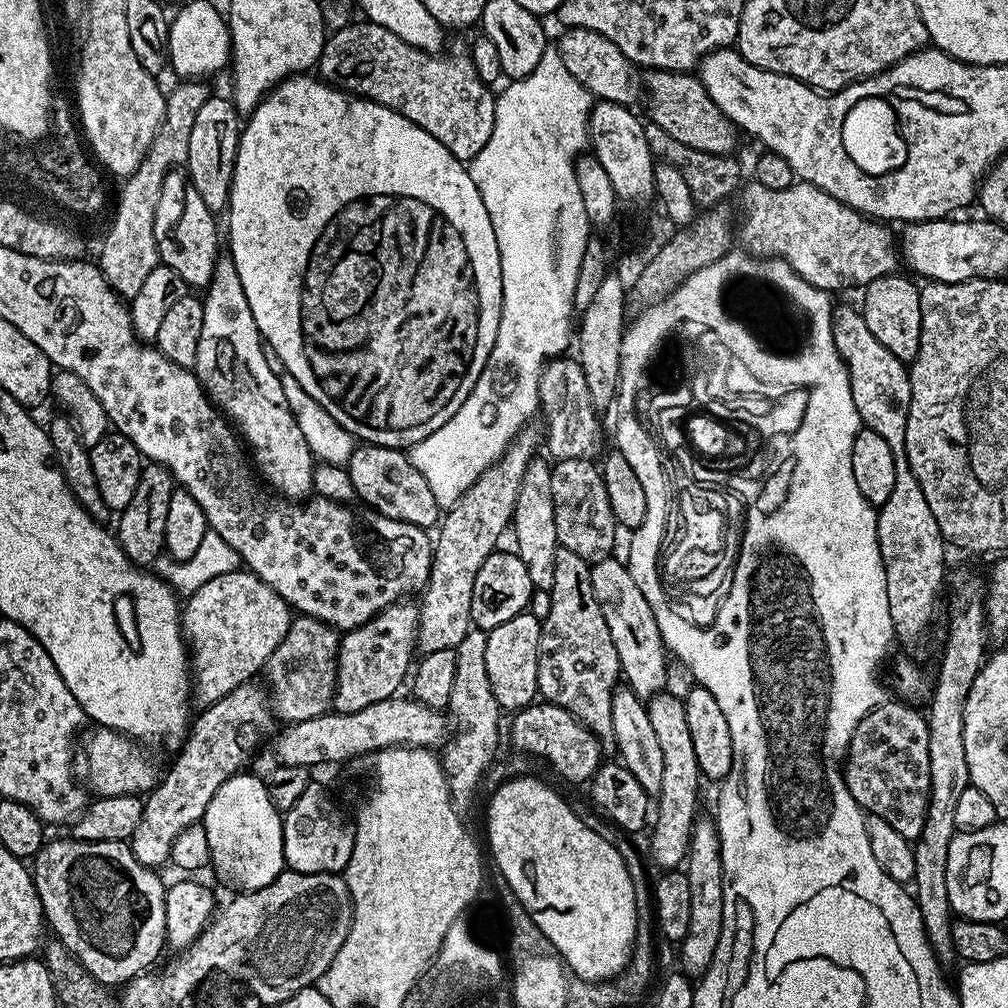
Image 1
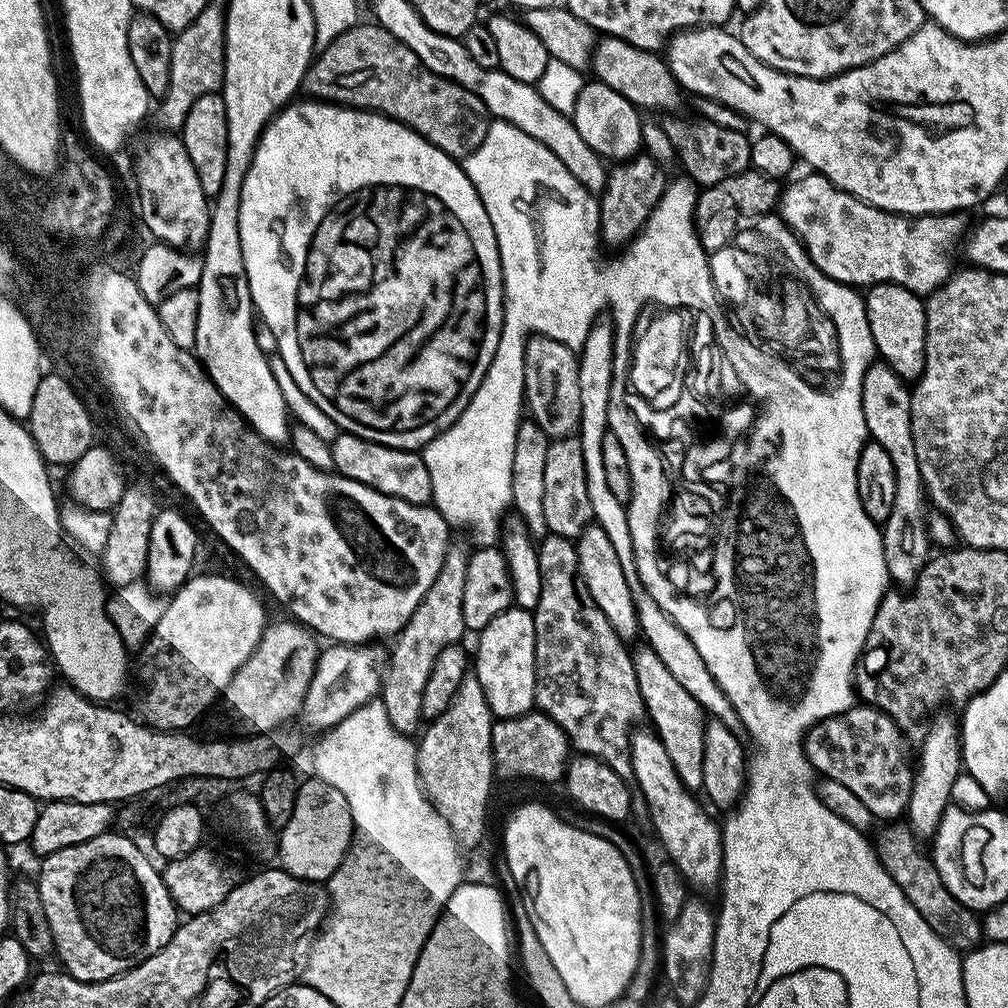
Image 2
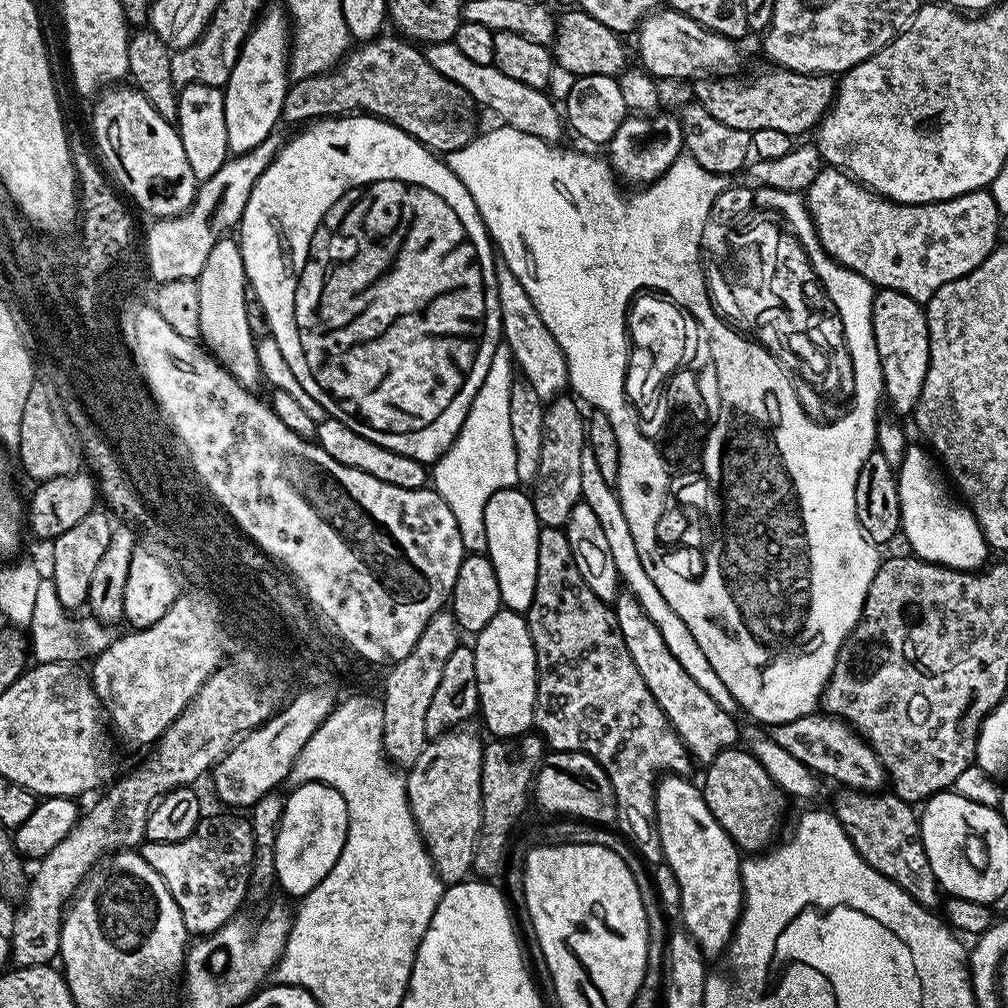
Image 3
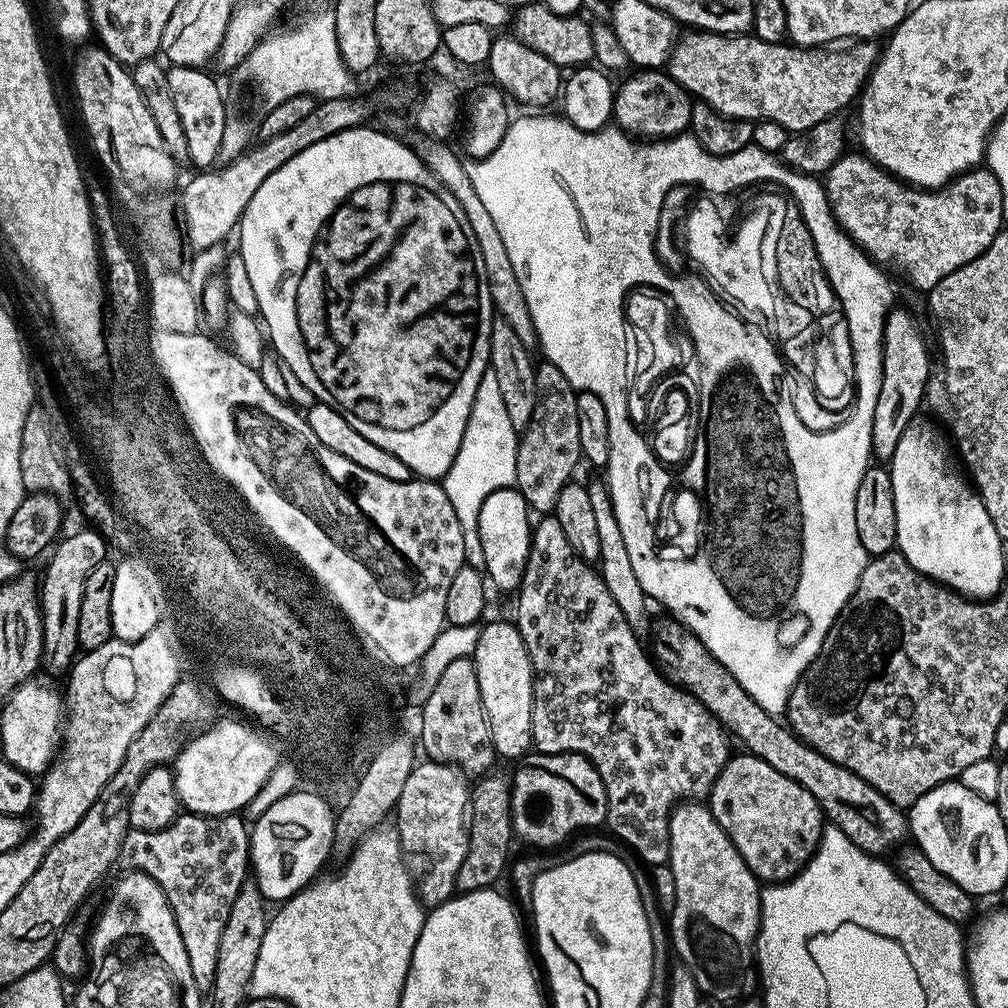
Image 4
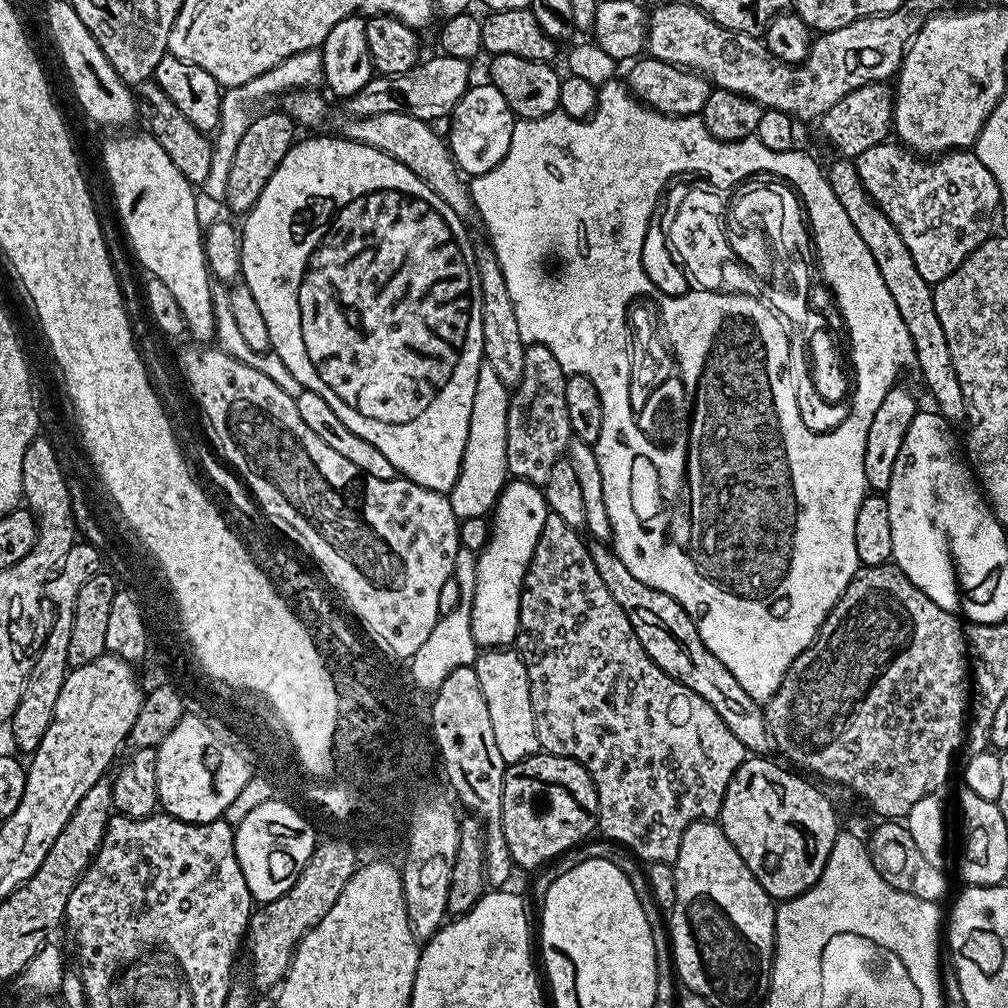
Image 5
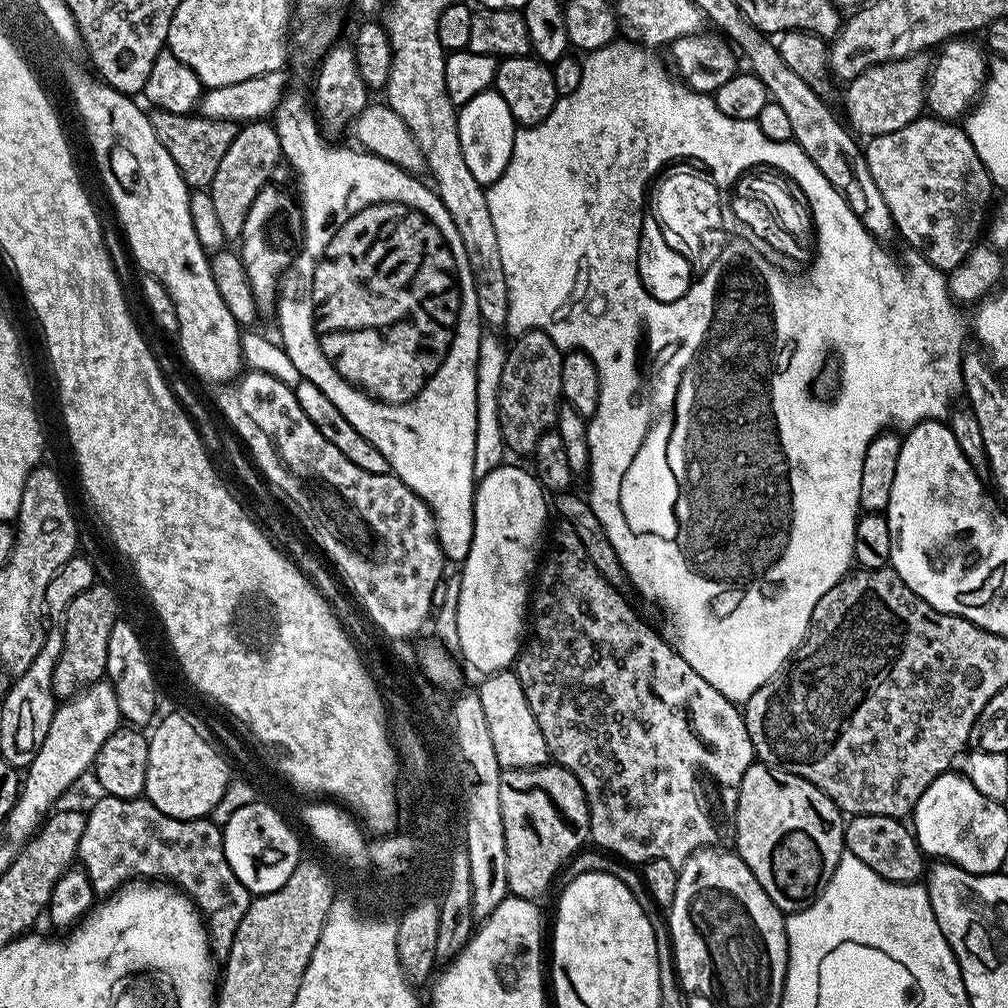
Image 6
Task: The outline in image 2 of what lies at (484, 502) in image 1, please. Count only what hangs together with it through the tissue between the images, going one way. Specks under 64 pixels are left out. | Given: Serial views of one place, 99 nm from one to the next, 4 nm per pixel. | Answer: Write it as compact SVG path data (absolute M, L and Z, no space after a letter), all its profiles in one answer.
M456 542L449 543L448 553L442 562L442 570L438 578L434 578L434 586L426 590L426 598L418 602L418 610L408 619L407 626L391 641L388 667L384 670L384 687L380 689L378 699L386 706L386 718L390 718L390 726L405 734L419 733L422 728L422 690L426 690L426 678L430 678L430 670L434 670L434 662L446 646L461 643L466 636L464 619L462 618L462 589L466 584L466 566L468 565L469 549L464 549Z

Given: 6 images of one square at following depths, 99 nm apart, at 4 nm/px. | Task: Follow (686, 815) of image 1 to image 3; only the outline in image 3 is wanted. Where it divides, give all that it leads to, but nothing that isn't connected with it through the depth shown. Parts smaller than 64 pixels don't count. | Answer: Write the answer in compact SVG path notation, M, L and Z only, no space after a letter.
M627 590L621 591L614 601L614 611L618 630L626 642L626 650L630 650L630 658L634 658L634 666L638 666L638 674L642 674L642 682L654 694L658 706L666 714L672 724L672 729L679 734L680 740L688 748L688 754L693 761L701 765L708 765L723 748L731 748L741 739L742 732L736 729L736 716L722 710L686 670L678 663L678 658L670 654L662 634L658 634L658 626L646 618L646 610L634 598L634 594Z

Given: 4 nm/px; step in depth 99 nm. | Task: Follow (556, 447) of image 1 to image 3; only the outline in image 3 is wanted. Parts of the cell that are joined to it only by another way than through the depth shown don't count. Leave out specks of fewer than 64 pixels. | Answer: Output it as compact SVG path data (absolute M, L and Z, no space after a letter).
M503 262L496 265L496 285L498 286L498 306L500 307L500 330L503 343L512 351L515 367L522 378L534 391L538 398L551 402L569 387L568 367L562 346L550 334L546 322L542 322L542 314L530 302L530 294L526 294L526 286L518 282L516 275Z

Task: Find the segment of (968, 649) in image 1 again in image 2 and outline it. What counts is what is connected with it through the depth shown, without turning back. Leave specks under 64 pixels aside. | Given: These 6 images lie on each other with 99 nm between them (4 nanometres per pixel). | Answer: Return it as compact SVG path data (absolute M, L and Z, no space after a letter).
M941 710L931 717L930 723L923 733L925 736L924 745L920 748L920 765L917 763L914 768L914 779L906 813L906 823L911 828L912 833L916 835L917 840L921 842L931 841L932 837L936 835L938 822L942 818L944 811L950 806L954 782L962 775L962 745L960 743L960 731L962 728L958 723L957 717L955 720L954 717L947 716L946 712Z

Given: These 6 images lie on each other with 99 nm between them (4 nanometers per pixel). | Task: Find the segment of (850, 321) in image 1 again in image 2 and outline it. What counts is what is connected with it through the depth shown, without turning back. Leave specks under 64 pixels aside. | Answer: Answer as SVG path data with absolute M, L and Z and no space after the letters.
M874 362L868 367L866 378L862 382L862 414L868 427L868 436L878 446L882 446L882 450L886 450L886 454L890 454L890 462L894 462L894 510L890 510L890 518L882 526L882 535L884 538L884 565L888 571L889 581L896 586L915 584L918 574L927 566L930 553L934 548L928 534L928 516L926 511L924 512L924 504L926 508L924 479L918 470L918 454L914 454L911 405L912 393L909 385L901 376L894 374L894 370L890 370L888 364Z

